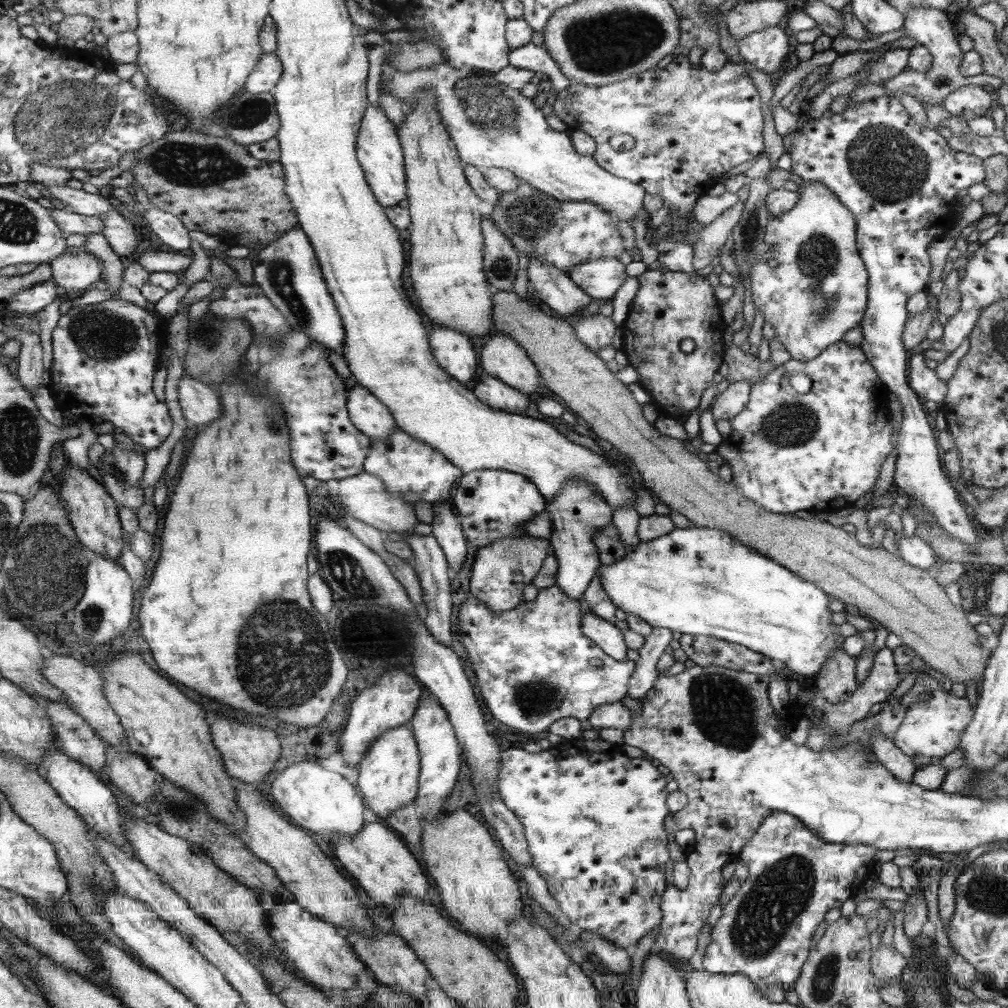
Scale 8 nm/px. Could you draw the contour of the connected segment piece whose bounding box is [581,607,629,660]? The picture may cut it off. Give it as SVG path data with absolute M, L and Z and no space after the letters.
M588 607L582 608L582 616L584 617L584 620L582 620L581 629L584 630L587 637L590 637L590 640L593 640L597 645L601 645L601 647L609 653L611 657L614 657L614 660L628 659L627 656L629 648L624 641L624 635L614 623L600 619L598 616L594 615Z

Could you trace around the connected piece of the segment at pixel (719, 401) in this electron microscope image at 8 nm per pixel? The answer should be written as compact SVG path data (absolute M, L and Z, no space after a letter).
M749 380L730 383L730 386L722 393L716 394L714 403L709 406L713 419L725 425L734 416L740 414L749 403L751 386Z

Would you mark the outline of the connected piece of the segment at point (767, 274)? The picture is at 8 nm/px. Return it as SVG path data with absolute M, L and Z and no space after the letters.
M804 180L794 208L769 220L764 242L773 244L773 247L753 259L750 272L750 292L753 292L751 298L755 310L773 326L775 340L784 346L792 359L800 362L814 360L830 345L842 342L848 329L858 326L865 318L868 308L869 271L857 247L856 217L824 184Z

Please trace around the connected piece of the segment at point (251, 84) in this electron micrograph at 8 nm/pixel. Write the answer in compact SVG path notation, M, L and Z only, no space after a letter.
M275 52L260 57L244 91L253 94L271 93L282 76L283 66Z

